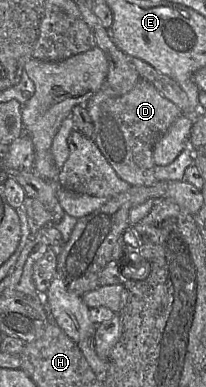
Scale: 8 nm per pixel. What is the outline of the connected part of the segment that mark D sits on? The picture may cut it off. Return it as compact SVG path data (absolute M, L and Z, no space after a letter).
M145 79L124 95L114 94L112 89L102 87L85 104L94 127L91 137L116 174L131 186L152 186L158 180L155 176L155 164L152 159L156 142L167 132L172 123L184 115L177 105L165 98Z

